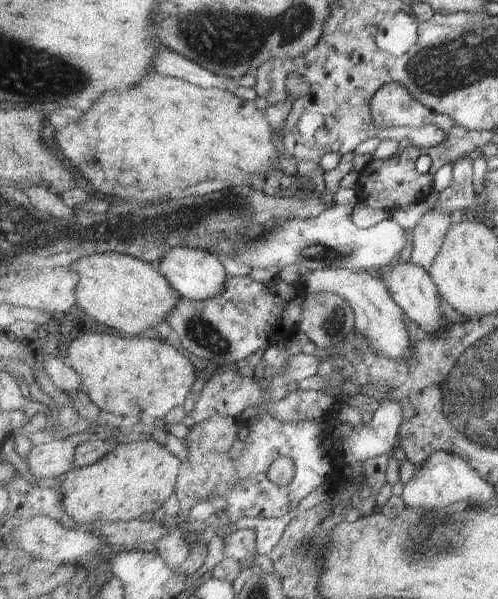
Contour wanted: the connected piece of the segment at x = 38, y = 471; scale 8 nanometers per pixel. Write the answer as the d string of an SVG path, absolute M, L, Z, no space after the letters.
M56 438L49 443L36 445L27 457L24 457L29 472L39 479L49 480L66 474L73 468L78 439Z

